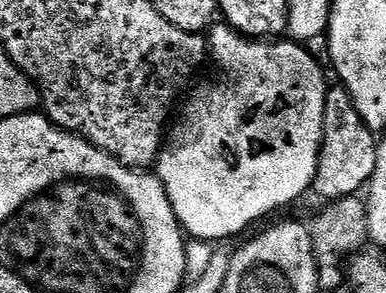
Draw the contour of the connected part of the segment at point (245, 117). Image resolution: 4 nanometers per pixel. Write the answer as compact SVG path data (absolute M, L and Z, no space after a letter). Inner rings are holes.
M227 23L213 24L210 30L210 57L220 68L220 86L213 93L208 93L199 101L192 97L184 109L184 118L175 125L167 138L166 144L160 150L158 158L158 176L164 184L166 195L172 204L172 210L189 238L217 243L227 237L236 237L243 229L251 227L255 221L271 215L275 209L284 209L291 201L296 201L305 192L311 190L312 180L316 174L316 164L320 158L320 142L324 140L324 104L328 94L329 82L324 82L324 69L303 49L303 44L292 39L249 39L237 33Z

